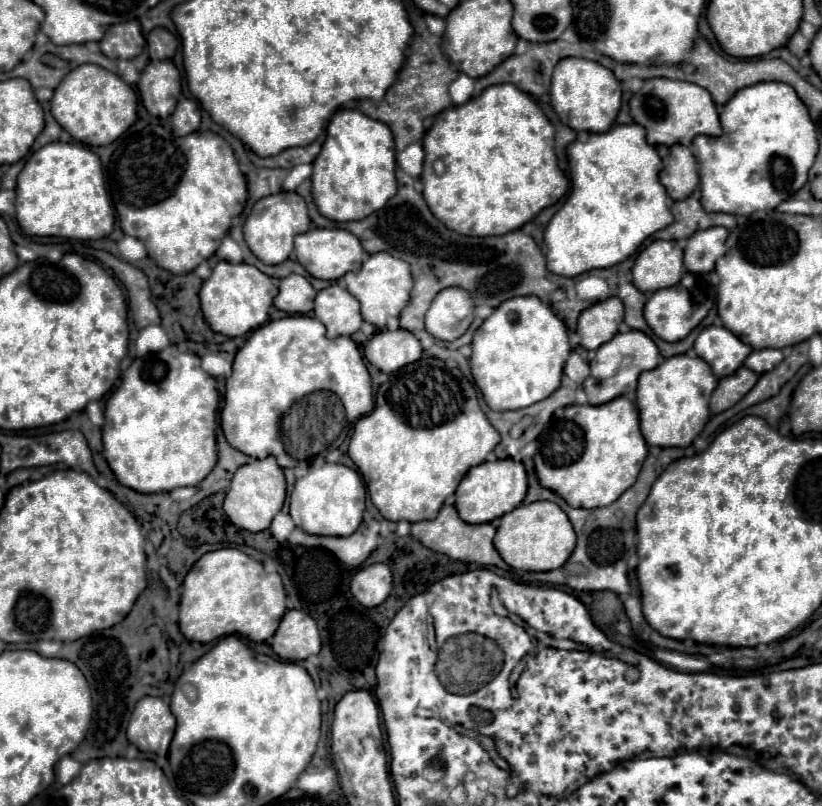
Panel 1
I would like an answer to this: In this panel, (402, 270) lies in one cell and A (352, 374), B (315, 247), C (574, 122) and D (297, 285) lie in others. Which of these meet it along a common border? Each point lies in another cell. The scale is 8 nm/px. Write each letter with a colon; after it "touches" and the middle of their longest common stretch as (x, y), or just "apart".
A: apart
B: touches (358, 270)
C: apart
D: apart

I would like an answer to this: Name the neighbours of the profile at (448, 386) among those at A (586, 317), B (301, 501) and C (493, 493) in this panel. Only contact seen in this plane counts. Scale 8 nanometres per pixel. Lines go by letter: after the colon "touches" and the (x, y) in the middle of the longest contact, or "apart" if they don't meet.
A: apart
B: touches (365, 485)
C: touches (465, 473)

